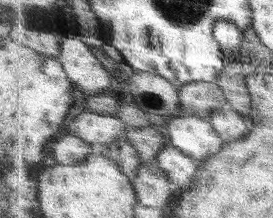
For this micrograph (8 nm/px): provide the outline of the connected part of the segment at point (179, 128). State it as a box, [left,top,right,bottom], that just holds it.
[166,116,224,160]

